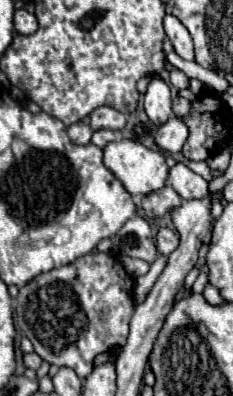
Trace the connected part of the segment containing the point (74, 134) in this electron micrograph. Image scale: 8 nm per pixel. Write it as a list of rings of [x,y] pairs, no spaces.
[[[74,122],[68,126],[68,136],[76,144],[88,144],[92,138],[92,128],[86,122]]]

